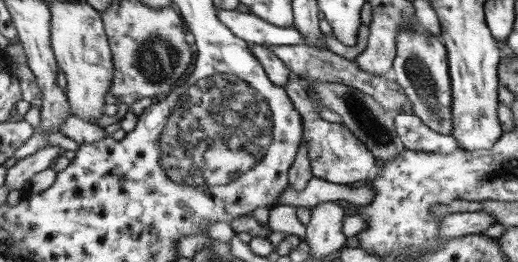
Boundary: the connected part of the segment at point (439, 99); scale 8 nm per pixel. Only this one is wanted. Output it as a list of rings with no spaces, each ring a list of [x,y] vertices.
[[[406,26],[399,31],[397,52],[393,66],[396,81],[402,86],[409,100],[412,100],[414,114],[420,116],[429,128],[451,135],[454,131],[452,73],[448,49],[441,37],[422,26],[420,28]]]

